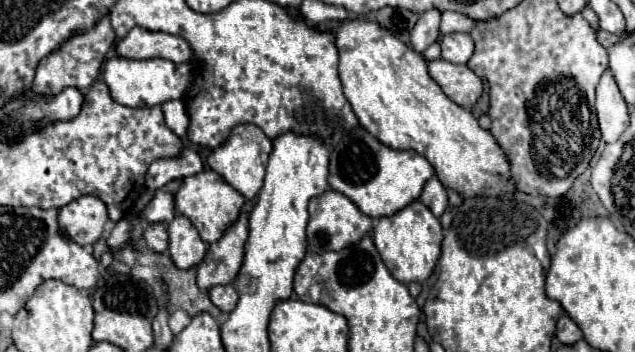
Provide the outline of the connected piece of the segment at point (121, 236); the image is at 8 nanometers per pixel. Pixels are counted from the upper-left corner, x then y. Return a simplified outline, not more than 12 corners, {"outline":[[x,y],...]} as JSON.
{"outline":[[127,219],[115,225],[107,237],[111,249],[123,247],[131,231]]}

